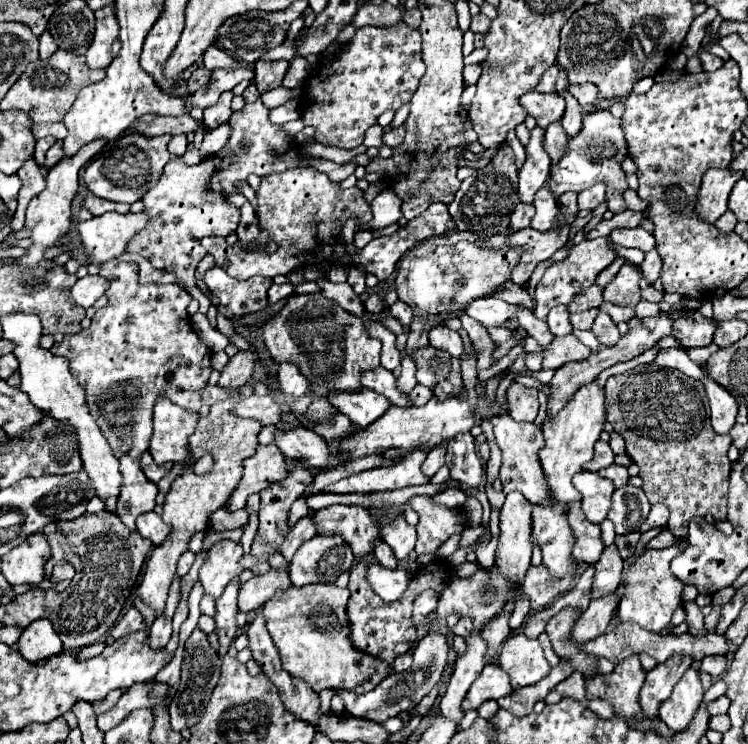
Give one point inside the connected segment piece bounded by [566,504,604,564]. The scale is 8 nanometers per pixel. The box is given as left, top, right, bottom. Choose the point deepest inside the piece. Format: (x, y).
(587, 545)

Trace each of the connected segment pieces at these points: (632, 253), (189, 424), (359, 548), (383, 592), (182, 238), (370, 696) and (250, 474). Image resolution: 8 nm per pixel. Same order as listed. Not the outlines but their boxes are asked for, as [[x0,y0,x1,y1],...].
[[610,242,644,265],[148,398,198,464],[314,504,382,558],[368,564,412,602],[126,100,308,286],[340,634,450,722],[224,444,288,512]]

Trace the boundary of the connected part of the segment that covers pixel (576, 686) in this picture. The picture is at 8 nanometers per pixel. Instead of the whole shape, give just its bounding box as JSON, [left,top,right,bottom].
[546,672,586,704]

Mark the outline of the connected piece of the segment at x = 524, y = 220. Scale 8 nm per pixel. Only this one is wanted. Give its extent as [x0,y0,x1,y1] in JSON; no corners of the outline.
[512,202,534,232]

